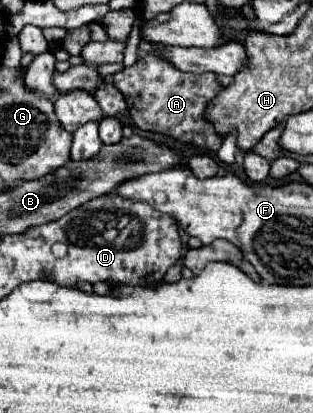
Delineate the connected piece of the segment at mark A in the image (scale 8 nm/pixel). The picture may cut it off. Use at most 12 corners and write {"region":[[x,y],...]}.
{"region":[[141,39],[115,73],[137,127],[207,153],[215,73],[183,73]]}

